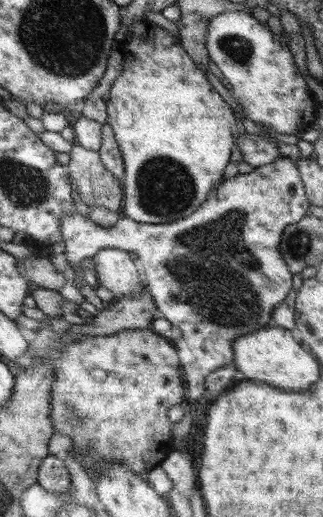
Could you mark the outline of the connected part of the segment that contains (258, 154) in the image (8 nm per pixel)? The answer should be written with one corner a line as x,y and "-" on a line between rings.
249,133
239,134
235,140
236,144
242,153
243,161
254,168
272,164
283,156
278,150
276,142
266,136

